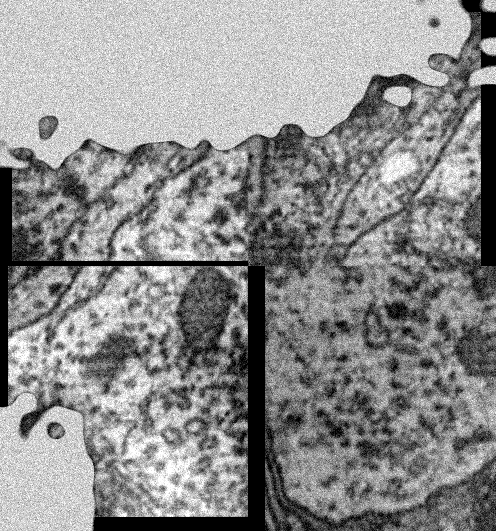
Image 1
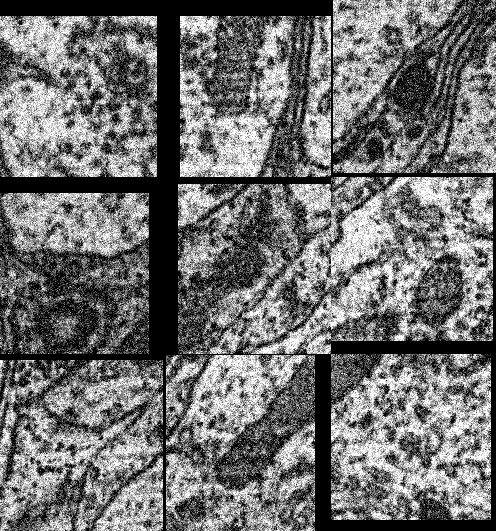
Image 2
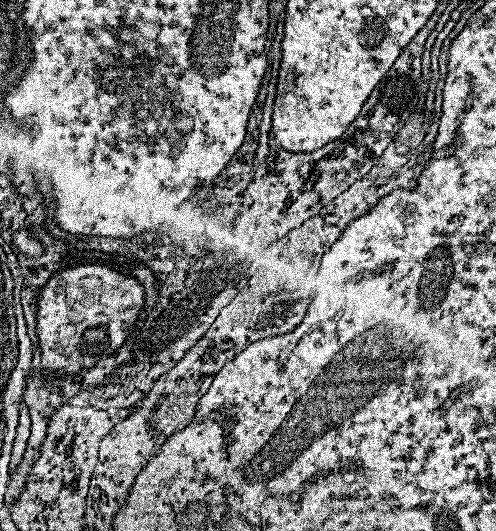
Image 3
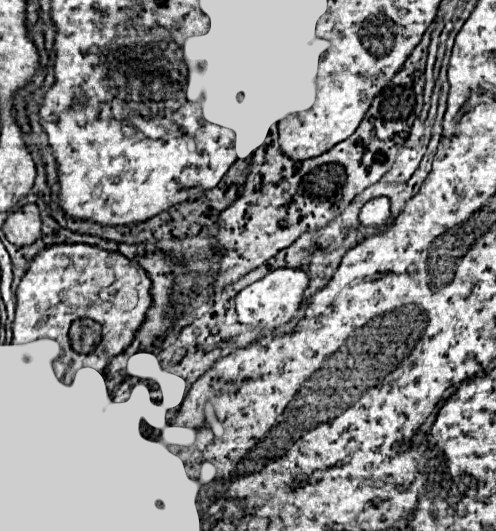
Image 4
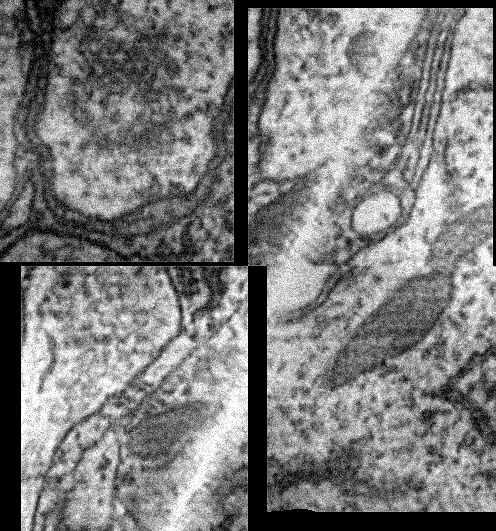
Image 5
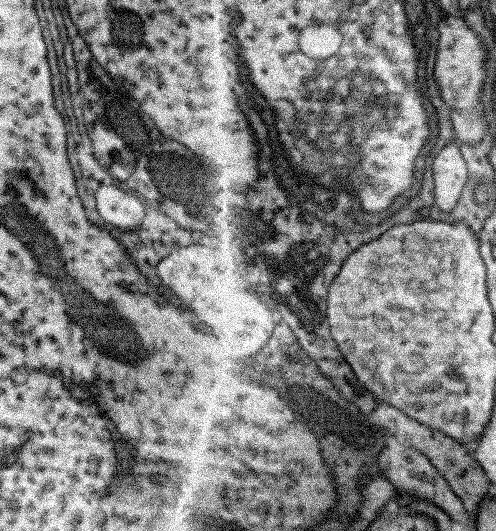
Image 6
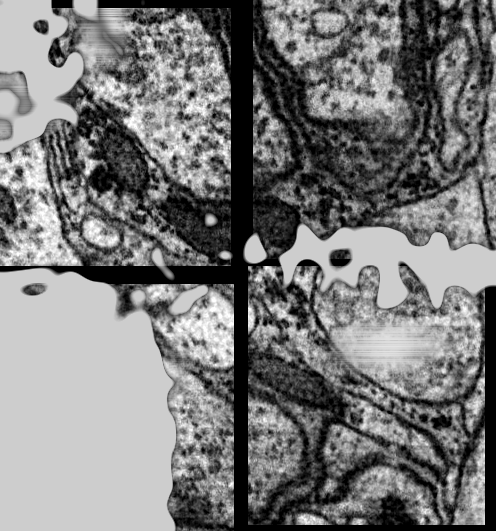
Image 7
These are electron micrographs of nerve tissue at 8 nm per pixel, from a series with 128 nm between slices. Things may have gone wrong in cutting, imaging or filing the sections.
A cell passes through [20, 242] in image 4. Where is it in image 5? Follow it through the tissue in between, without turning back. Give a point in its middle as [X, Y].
[21, 209]

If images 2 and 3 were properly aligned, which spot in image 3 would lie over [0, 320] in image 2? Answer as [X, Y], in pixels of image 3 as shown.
[24, 309]

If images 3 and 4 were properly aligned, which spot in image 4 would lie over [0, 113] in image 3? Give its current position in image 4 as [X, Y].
[9, 115]

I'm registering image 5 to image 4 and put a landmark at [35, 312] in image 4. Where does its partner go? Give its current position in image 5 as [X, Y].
[52, 321]

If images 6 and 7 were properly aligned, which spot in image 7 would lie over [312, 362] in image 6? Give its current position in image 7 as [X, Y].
[301, 346]

